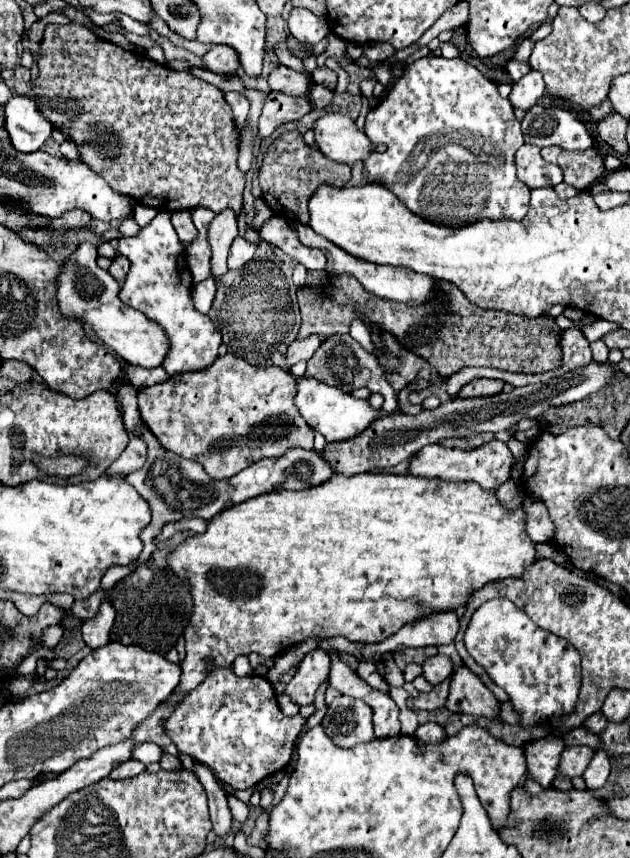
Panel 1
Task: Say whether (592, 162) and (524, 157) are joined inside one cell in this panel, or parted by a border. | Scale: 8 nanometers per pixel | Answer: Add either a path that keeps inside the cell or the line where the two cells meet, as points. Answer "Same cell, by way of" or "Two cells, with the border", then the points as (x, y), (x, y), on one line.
Two cells, with the border (540, 149), (541, 156), (547, 162), (555, 163), (557, 164), (557, 166), (561, 167), (561, 170), (564, 174), (564, 181)

